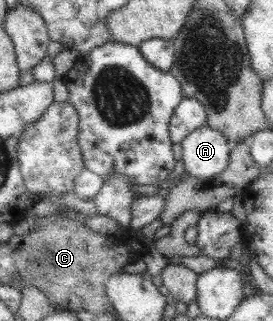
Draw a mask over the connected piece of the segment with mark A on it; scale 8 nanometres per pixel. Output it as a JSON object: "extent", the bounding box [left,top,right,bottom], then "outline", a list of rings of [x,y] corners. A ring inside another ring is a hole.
{"extent":[180,125,234,178],"outline":[[[208,125],[192,131],[180,144],[185,175],[199,178],[213,178],[221,173],[228,166],[234,146],[223,132]]]}

